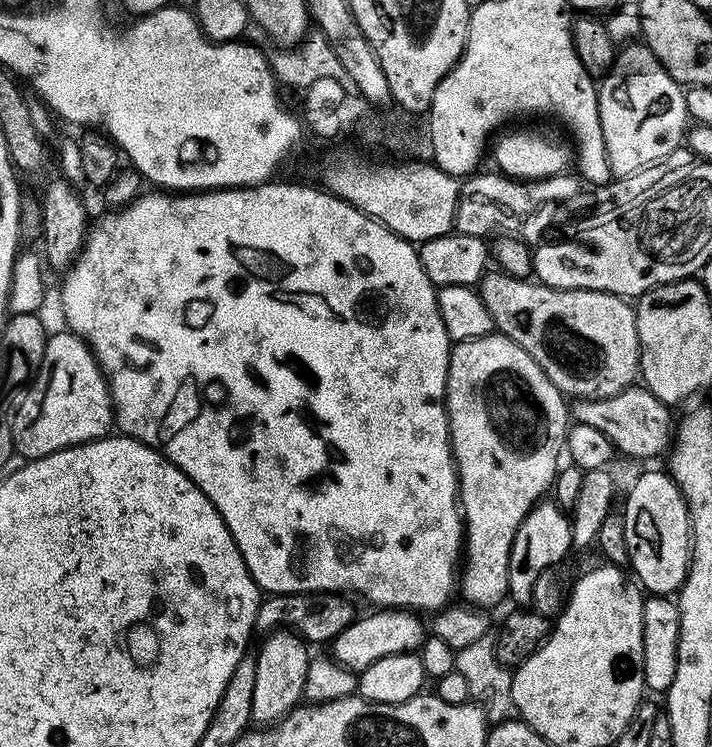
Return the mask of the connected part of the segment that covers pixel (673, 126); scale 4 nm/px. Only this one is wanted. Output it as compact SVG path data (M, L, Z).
M628 42L628 44L619 49L616 54L616 60L612 64L612 69L607 76L603 77L598 84L598 110L600 111L600 125L602 126L602 138L604 139L604 149L608 155L608 171L613 177L628 176L636 169L650 167L652 164L657 164L660 161L667 161L672 151L679 146L680 143L685 143L686 133L690 128L690 117L686 110L686 98L684 97L684 88L677 80L672 80L670 74L658 62L658 58L654 58L654 54L649 50L648 45L643 42Z

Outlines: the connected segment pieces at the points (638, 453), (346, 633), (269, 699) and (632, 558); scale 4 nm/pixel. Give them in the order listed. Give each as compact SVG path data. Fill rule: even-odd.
M643 386L623 388L618 394L601 400L577 399L570 408L570 416L575 423L594 427L609 438L619 455L621 452L636 460L652 460L655 456L663 457L669 451L674 440L674 416L672 420L668 412L671 412L669 405L654 398L651 390Z
M389 608L387 610L372 610L369 616L361 615L342 630L342 634L335 636L330 641L330 655L354 673L361 673L378 658L386 658L390 654L403 652L416 652L426 639L426 624L421 617L411 610ZM425 630L425 632L424 632ZM332 648L332 649L331 649Z
M291 630L267 633L263 640L265 642L261 646L260 652L255 653L257 673L255 675L252 720L260 726L271 726L283 716L287 716L304 700L310 648L304 639Z
M667 471L644 472L632 484L622 513L631 571L645 593L672 596L679 593L692 560L692 533L688 504Z

